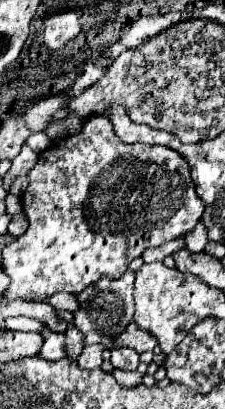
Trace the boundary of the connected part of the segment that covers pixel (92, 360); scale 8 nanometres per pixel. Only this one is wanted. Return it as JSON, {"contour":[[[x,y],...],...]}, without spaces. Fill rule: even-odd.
{"contour":[[[91,344],[91,346],[85,346],[77,364],[79,368],[85,368],[85,370],[93,370],[93,368],[99,368],[101,362],[103,362],[103,344]]]}

